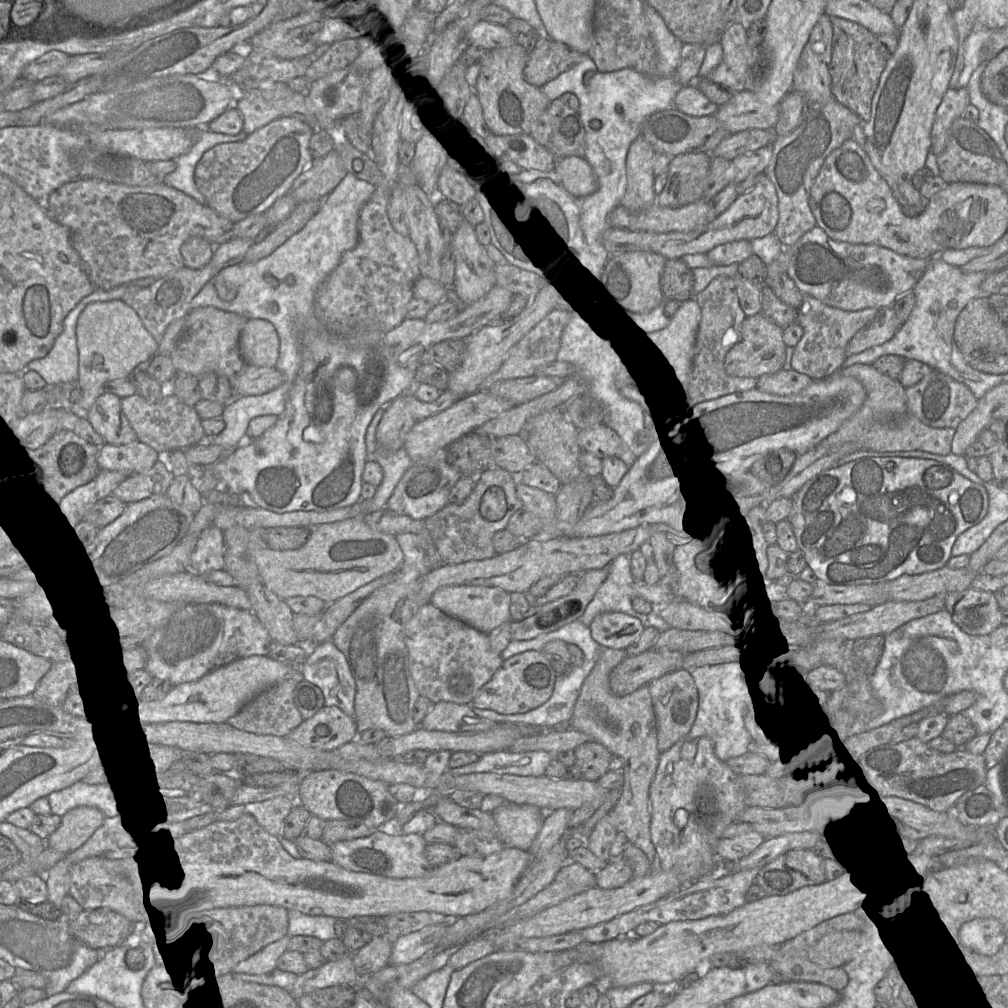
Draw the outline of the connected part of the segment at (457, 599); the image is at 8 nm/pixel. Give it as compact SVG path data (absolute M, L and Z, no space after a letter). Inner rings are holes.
M451 585L438 589L431 603L445 614L456 618L480 632L489 634L501 624L510 621L510 593L496 587Z

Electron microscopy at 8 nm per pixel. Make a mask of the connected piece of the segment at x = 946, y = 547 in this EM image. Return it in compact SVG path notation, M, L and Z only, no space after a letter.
M866 457L840 467L822 471L808 481L793 497L792 510L787 518L791 523L799 549L803 552L807 565L814 571L819 581L834 586L885 583L902 575L917 575L942 568L951 558L951 550L957 537L981 522L989 508L986 489L958 473L951 466L931 460L910 457Z

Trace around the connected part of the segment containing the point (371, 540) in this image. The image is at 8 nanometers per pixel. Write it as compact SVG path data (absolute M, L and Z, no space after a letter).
M363 517L319 525L302 547L293 550L271 549L261 540L261 529L251 529L248 554L266 588L281 599L315 596L327 604L396 571L404 559L396 536L371 529Z

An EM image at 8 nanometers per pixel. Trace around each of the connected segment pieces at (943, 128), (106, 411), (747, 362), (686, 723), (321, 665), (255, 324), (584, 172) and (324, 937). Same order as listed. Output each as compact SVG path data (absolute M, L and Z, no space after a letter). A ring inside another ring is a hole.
M967 87L948 88L935 112L931 129L931 152L939 155L945 148L949 129L970 104Z
M102 393L86 414L92 428L113 445L129 445L138 441L137 434L122 412L121 399L112 393Z
M761 312L746 316L740 327L740 339L727 352L724 367L730 376L758 379L763 375L773 374L783 369L786 359L786 348L781 327Z
M678 669L652 680L648 685L657 722L658 749L664 752L688 736L698 713L699 692L691 674L693 669Z
M331 640L313 645L300 667L304 681L321 689L325 706L337 706L355 718L356 682L344 654Z
M248 320L241 332L239 349L247 365L276 367L279 339L275 328L265 320Z
M570 156L558 159L554 171L559 175L566 191L573 196L588 196L598 187L592 167L582 157Z
M289 910L287 935L310 936L323 942L337 939L334 928L336 921L337 918L331 916L310 916L297 910Z

